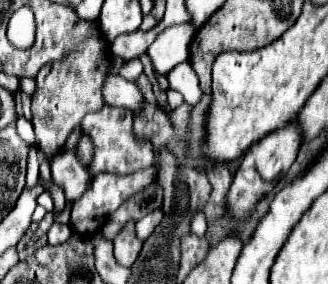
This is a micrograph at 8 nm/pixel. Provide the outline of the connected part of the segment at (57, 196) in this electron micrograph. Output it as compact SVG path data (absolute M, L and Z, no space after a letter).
M51 184L49 192L51 192L53 204L55 204L55 208L53 208L53 214L59 214L59 212L63 212L63 208L65 208L65 196L63 196L63 190L59 190L59 186Z

